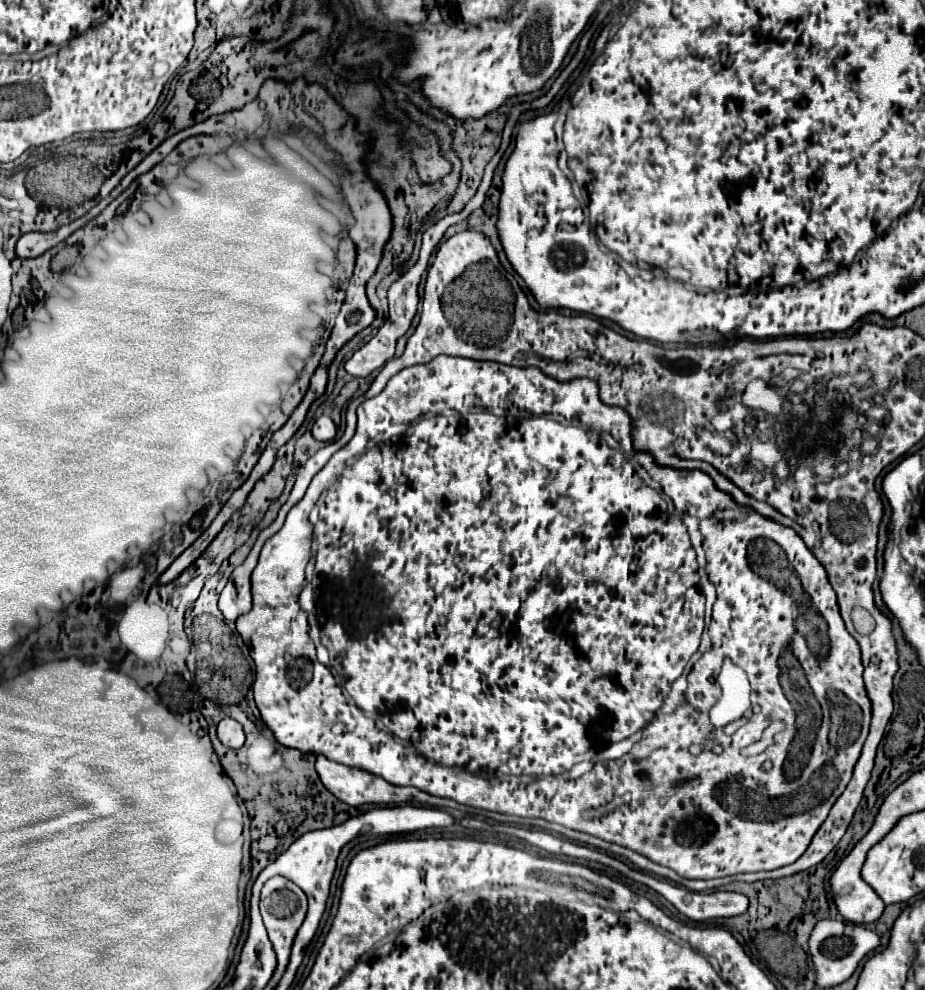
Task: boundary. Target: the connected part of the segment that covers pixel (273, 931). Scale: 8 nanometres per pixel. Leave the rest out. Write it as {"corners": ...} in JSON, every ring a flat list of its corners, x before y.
{"corners":[[271,877,263,889,261,889,261,901,259,901,261,917,265,923,265,929,269,933,269,941,273,943,273,949,277,951,277,959,281,959,281,967,285,967,293,939,297,935,297,929,301,927,305,913,307,913,307,895,289,879,285,877]]}

